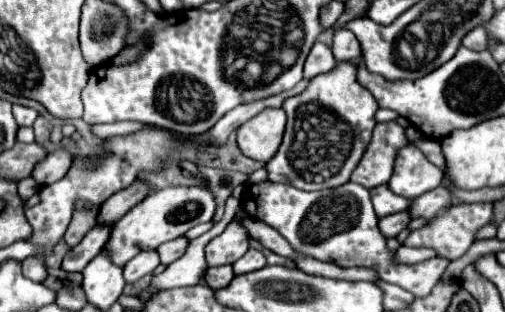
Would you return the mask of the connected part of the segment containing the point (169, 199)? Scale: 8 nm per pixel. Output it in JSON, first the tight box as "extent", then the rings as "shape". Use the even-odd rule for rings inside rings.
{"extent":[106,185,216,265],"shape":[[[192,185],[192,187],[166,187],[150,193],[142,203],[130,209],[118,223],[114,223],[114,231],[106,249],[112,253],[112,261],[116,265],[128,263],[140,251],[156,249],[158,245],[172,241],[176,237],[186,235],[188,229],[206,223],[214,217],[216,201],[208,187]]]}

